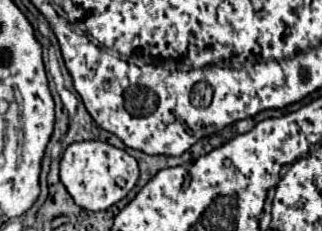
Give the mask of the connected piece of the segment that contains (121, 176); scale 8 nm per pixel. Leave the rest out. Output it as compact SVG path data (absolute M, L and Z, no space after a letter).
M98 140L74 142L62 154L60 180L80 208L92 212L106 210L118 200L122 200L134 188L138 180L138 164L130 154L126 154L124 150L112 144L98 142Z

